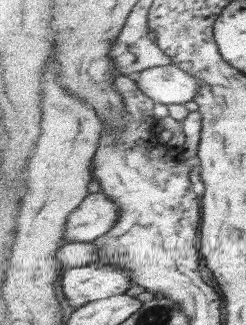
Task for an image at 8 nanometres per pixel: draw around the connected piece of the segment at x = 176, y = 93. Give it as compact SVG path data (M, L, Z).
M174 64L145 68L134 74L134 79L140 90L167 106L193 101L201 87L197 76Z

